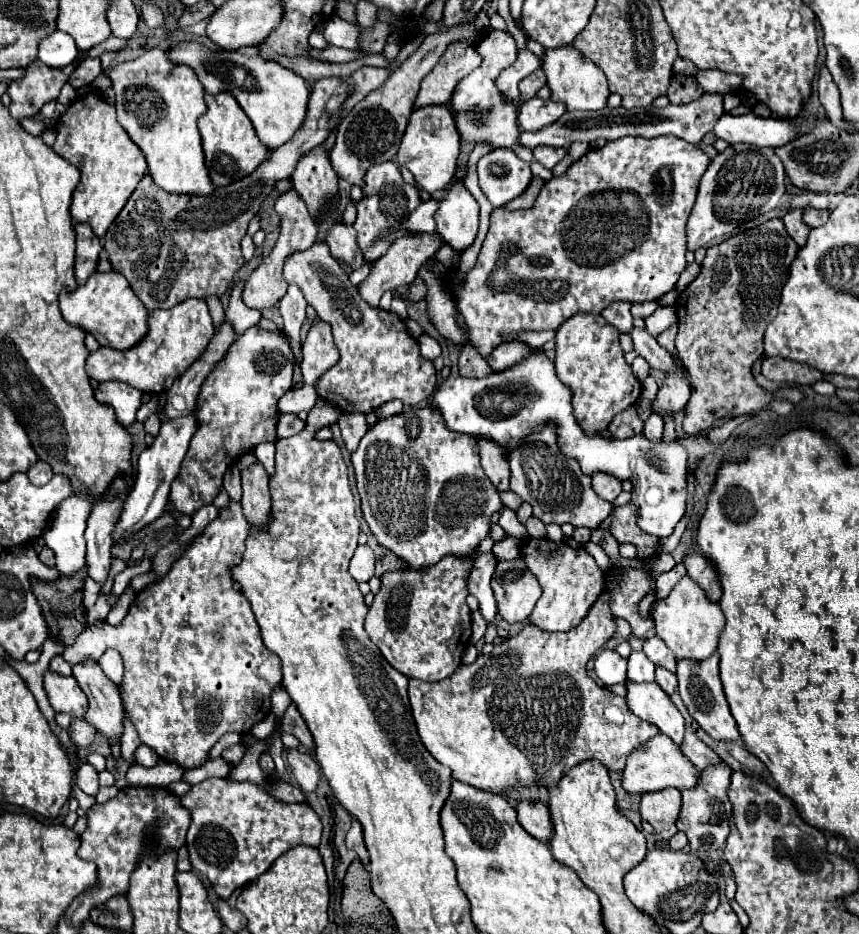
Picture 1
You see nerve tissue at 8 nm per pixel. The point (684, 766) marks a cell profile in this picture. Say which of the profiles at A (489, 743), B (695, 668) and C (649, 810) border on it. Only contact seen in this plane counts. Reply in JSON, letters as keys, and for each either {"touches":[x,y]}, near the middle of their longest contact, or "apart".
{"A":{"touches":[636,749]},"B":"apart","C":{"touches":[662,790]}}

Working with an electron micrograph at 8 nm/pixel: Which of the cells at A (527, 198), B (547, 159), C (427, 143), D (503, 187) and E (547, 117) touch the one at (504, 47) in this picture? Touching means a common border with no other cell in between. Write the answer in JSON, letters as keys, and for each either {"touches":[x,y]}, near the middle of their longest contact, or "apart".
{"A":{"touches":[539,177]},"B":{"touches":[539,162]},"C":{"touches":[454,123]},"D":{"touches":[516,156]},"E":{"touches":[517,118]}}

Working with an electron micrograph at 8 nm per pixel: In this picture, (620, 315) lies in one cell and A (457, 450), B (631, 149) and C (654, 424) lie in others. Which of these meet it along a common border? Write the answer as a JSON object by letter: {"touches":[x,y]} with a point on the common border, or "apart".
{"A":"apart","B":{"touches":[616,300]},"C":"apart"}

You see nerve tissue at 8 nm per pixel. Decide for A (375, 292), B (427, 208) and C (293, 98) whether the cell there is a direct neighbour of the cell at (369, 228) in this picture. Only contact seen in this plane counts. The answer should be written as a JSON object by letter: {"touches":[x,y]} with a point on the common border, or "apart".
{"A":{"touches":[390,245]},"B":{"touches":[408,217]},"C":"apart"}

